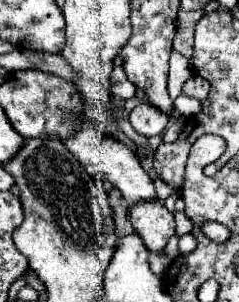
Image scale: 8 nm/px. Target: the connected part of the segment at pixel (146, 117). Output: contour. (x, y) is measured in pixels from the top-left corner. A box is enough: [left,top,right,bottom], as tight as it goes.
[130,102,168,138]

